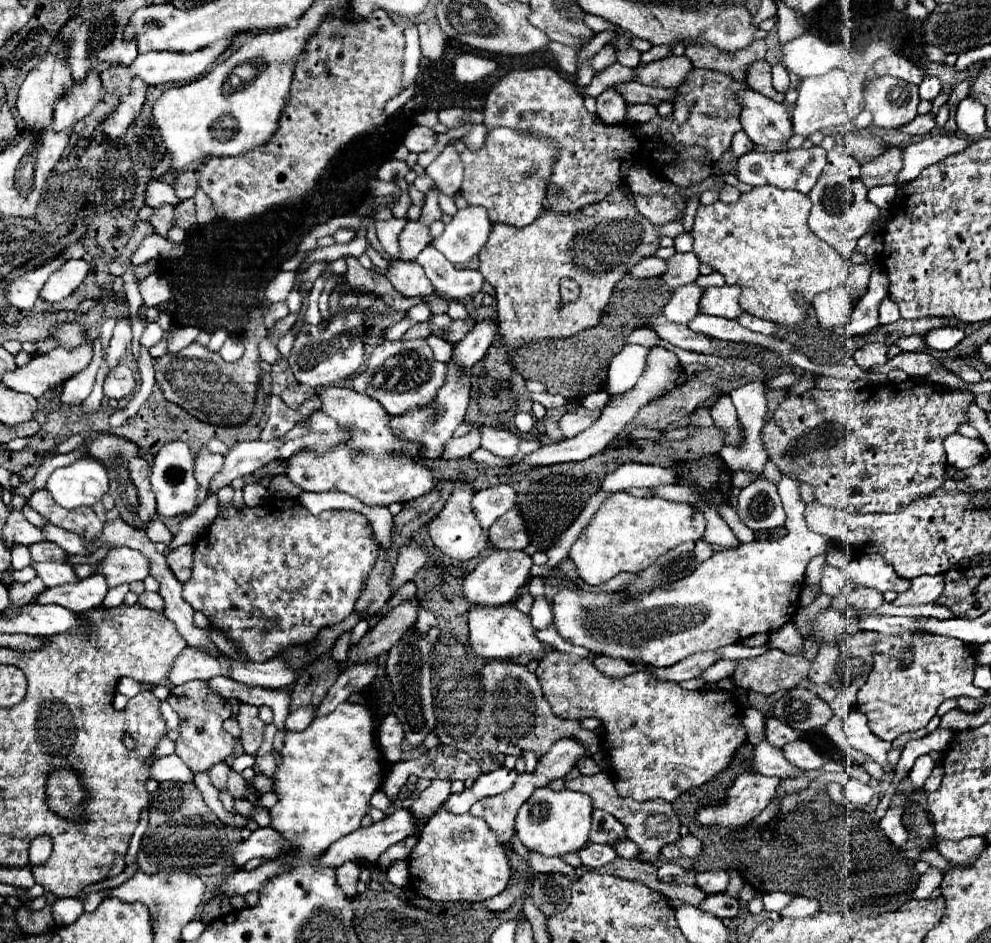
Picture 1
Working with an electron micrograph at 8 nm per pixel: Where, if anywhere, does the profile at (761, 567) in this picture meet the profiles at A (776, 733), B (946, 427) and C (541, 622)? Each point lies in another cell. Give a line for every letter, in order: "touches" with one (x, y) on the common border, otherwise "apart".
A: apart
B: touches (792, 475)
C: touches (551, 610)

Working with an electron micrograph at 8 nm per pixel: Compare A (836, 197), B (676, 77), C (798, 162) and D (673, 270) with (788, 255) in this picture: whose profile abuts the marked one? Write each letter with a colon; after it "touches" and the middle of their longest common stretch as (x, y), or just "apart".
A: touches (817, 235)
B: apart
C: touches (782, 188)
D: touches (697, 256)

